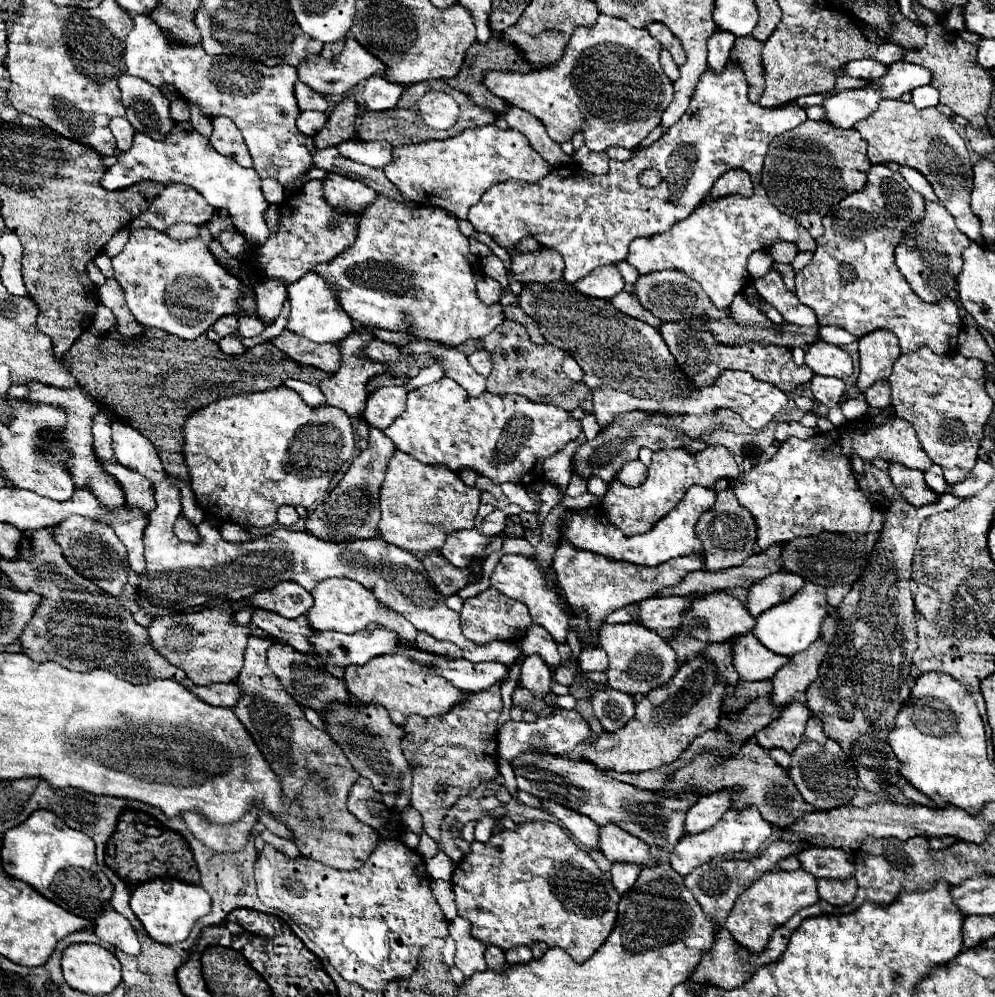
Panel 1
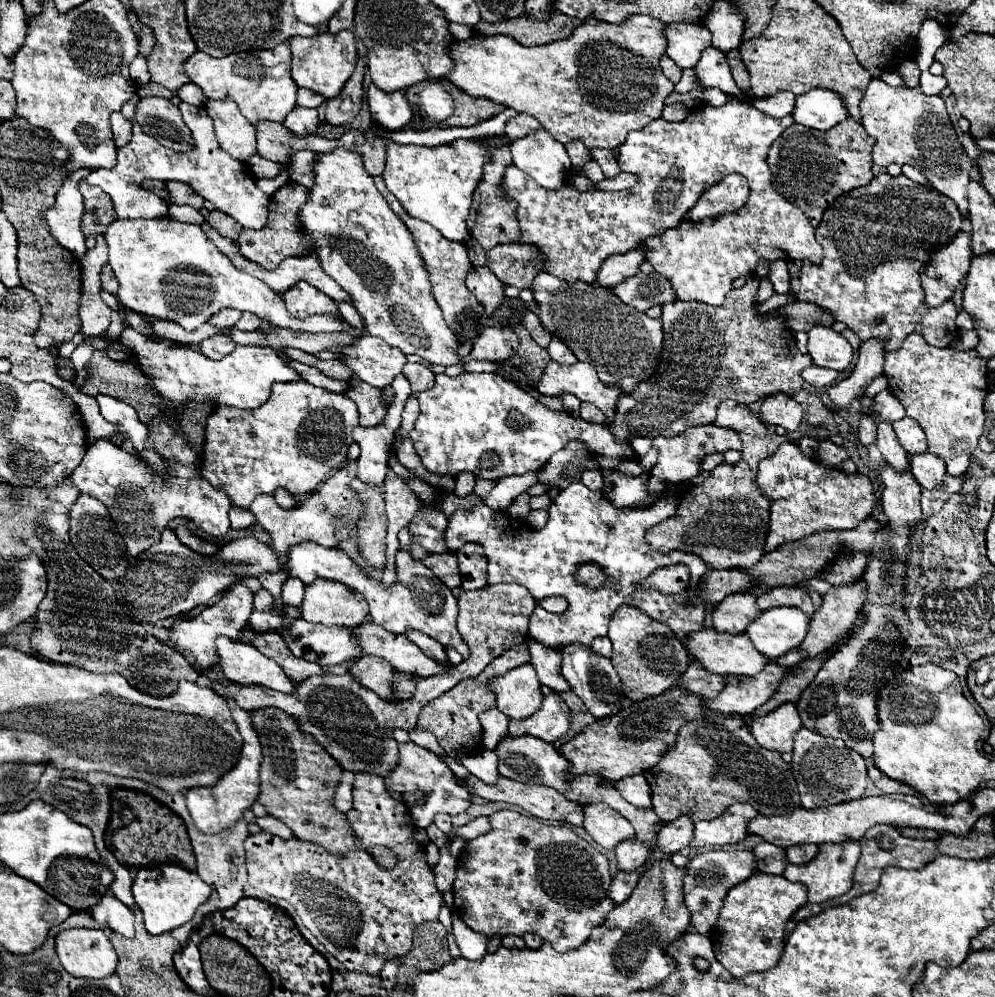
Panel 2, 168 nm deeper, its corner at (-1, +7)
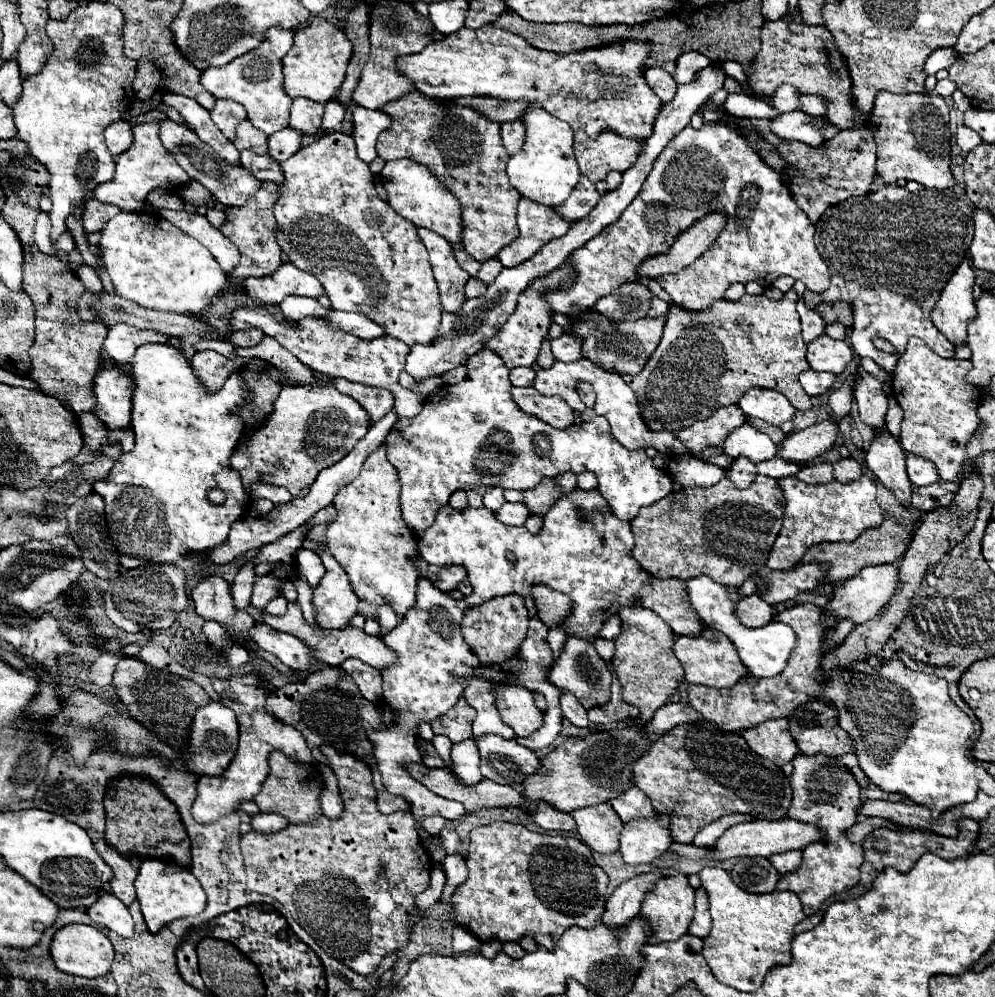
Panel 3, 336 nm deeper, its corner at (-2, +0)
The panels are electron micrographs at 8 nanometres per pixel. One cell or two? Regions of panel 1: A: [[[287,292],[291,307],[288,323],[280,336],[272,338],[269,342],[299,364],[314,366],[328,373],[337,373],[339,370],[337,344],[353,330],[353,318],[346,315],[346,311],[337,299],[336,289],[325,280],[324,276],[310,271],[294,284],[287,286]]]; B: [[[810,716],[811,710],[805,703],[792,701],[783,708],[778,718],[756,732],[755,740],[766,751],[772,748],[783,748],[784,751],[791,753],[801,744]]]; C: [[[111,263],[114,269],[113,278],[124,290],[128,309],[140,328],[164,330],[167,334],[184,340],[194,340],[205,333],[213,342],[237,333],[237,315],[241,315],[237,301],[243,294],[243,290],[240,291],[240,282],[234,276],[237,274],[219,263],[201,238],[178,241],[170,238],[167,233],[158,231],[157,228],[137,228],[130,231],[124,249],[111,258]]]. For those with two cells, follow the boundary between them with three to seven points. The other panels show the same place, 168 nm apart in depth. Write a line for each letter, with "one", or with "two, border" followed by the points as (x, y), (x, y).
A: two, border (286, 327), (298, 335), (313, 341), (336, 344)
B: one
C: two, border (236, 315), (233, 313), (221, 315), (204, 332)

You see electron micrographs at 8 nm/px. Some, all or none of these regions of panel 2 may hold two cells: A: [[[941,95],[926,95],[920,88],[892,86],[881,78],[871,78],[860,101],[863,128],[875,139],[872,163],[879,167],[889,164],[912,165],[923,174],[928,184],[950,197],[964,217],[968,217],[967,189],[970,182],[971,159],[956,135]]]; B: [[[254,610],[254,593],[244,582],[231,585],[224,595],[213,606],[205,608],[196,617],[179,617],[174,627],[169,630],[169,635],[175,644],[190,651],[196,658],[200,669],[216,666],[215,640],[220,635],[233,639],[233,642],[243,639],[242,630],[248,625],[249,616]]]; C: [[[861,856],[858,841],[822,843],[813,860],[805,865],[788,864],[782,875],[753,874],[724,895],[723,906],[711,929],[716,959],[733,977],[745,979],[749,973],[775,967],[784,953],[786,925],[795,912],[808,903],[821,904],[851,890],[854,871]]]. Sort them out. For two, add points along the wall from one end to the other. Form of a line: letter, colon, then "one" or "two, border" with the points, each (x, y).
A: one
B: one
C: two, border (781, 876), (801, 883), (806, 888), (806, 898), (808, 901)

